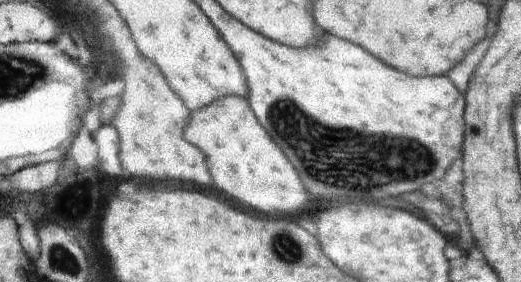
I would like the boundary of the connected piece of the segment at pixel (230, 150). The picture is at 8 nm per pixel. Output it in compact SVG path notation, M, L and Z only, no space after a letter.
M223 96L207 104L207 108L191 112L191 124L187 124L183 136L205 152L207 164L211 164L211 176L215 176L215 186L243 206L263 214L291 216L309 202L309 192L303 188L295 168L257 122L245 99Z

